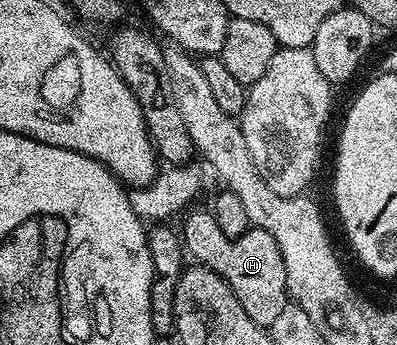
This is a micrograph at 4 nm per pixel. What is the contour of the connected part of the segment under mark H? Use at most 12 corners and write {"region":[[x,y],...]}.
{"region":[[212,210],[184,216],[184,250],[268,329],[291,301],[283,253],[261,227],[230,240]]}

